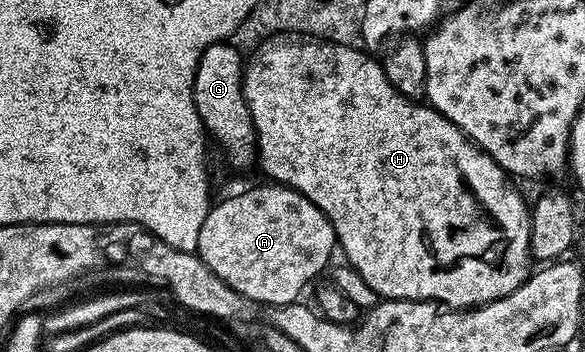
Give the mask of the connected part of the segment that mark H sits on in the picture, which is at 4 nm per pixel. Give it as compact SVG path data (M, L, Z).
M276 34L273 38L265 38L255 50L251 51L250 57L247 59L244 68L244 95L248 101L252 123L256 129L258 166L261 166L261 168L272 177L269 179L271 179L273 183L288 186L291 190L300 191L302 196L306 196L306 200L310 200L328 217L336 233L339 249L341 251L344 249L343 261L355 269L362 280L364 280L366 284L369 285L369 288L381 299L403 300L406 302L441 302L444 306L451 306L458 310L466 310L473 306L484 306L486 303L498 300L502 296L510 296L510 292L514 292L529 278L530 271L534 266L532 249L530 248L530 224L532 223L532 215L530 213L529 203L527 201L524 203L523 196L512 187L512 185L514 185L513 179L481 146L477 146L475 142L470 141L453 122L446 120L446 116L442 116L435 108L425 104L423 101L402 96L402 92L398 92L398 88L394 88L394 84L390 84L390 80L386 80L386 72L384 71L383 65L381 65L375 57L365 53L363 49L357 48L355 45L343 46L337 42L325 42L322 38L308 38L306 40L303 34Z

